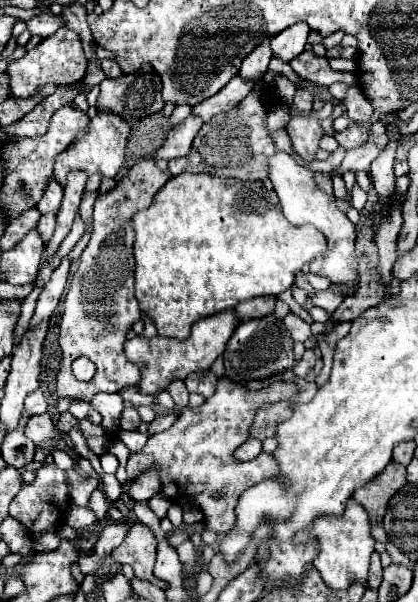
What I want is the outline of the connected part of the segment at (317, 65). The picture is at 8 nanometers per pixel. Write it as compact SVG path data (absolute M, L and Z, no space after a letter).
M304 51L302 55L298 55L296 59L290 61L290 67L294 69L294 73L300 79L306 81L314 81L318 85L332 85L336 81L348 83L348 85L356 85L358 83L358 73L348 73L348 71L334 71L328 65L328 59L324 57L316 57L312 51Z

